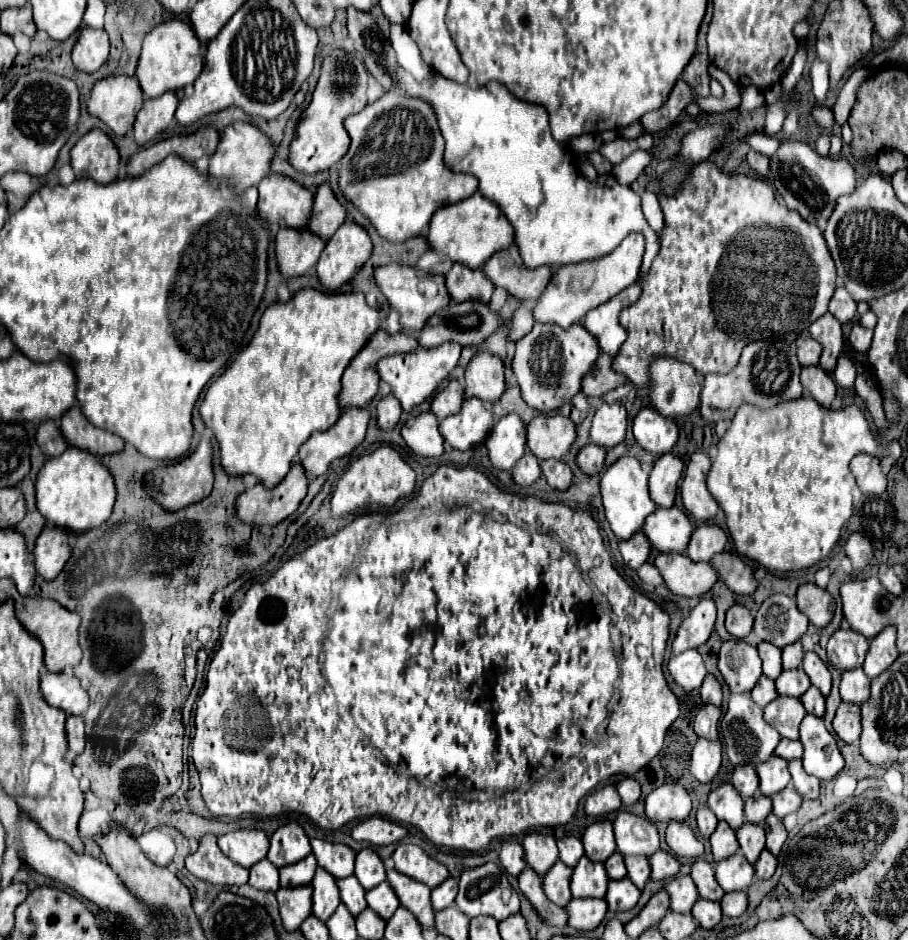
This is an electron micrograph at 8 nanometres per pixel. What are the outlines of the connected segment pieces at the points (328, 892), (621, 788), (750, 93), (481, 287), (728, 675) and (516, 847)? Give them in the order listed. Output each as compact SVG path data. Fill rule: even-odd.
M318 868L312 880L312 890L314 890L312 892L312 916L326 922L340 904L336 880L328 872Z
M622 778L616 784L616 790L618 790L624 806L632 806L640 798L640 784L634 778Z
M746 86L746 88L742 88L740 94L742 94L742 104L740 104L738 112L750 112L764 104L764 94L756 86Z
M454 264L446 274L446 288L452 302L466 302L468 298L488 302L494 292L494 284L484 276L482 270L470 270L462 264Z
M728 640L718 652L718 670L730 692L750 692L762 676L758 650L742 640Z
M504 840L500 848L500 862L508 874L518 876L526 868L524 848L516 840Z

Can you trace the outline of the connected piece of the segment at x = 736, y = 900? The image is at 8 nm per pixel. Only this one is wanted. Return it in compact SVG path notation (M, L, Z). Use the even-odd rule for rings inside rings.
M728 892L728 894L724 894L724 898L720 900L720 908L722 908L722 914L728 916L728 918L740 916L748 908L746 892Z

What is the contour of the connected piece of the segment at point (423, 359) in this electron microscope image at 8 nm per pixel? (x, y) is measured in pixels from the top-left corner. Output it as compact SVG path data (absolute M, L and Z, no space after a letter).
M446 342L434 348L416 348L414 352L382 358L376 370L378 370L378 376L392 386L392 394L400 402L402 410L410 412L414 406L422 404L438 388L438 384L452 372L452 368L458 364L460 350L462 346L456 346L456 342Z

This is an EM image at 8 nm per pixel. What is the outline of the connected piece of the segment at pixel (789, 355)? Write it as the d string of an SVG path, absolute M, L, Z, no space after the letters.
M786 340L750 342L742 350L742 356L732 372L708 374L704 378L704 386L700 392L700 414L706 422L732 420L740 404L752 404L760 410L768 410L780 402L796 400L802 396L800 368L802 366L796 360L796 348L790 342Z

